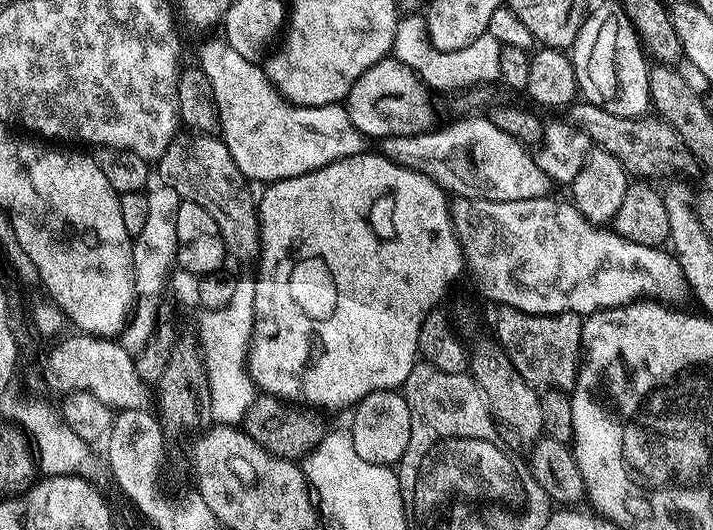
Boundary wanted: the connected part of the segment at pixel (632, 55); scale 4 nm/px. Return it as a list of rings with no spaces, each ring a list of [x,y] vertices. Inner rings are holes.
[[[613,7],[613,12],[595,12],[585,16],[584,24],[578,30],[578,38],[570,49],[583,99],[602,107],[608,114],[643,117],[650,108],[650,60],[640,43],[640,37],[620,7]]]

